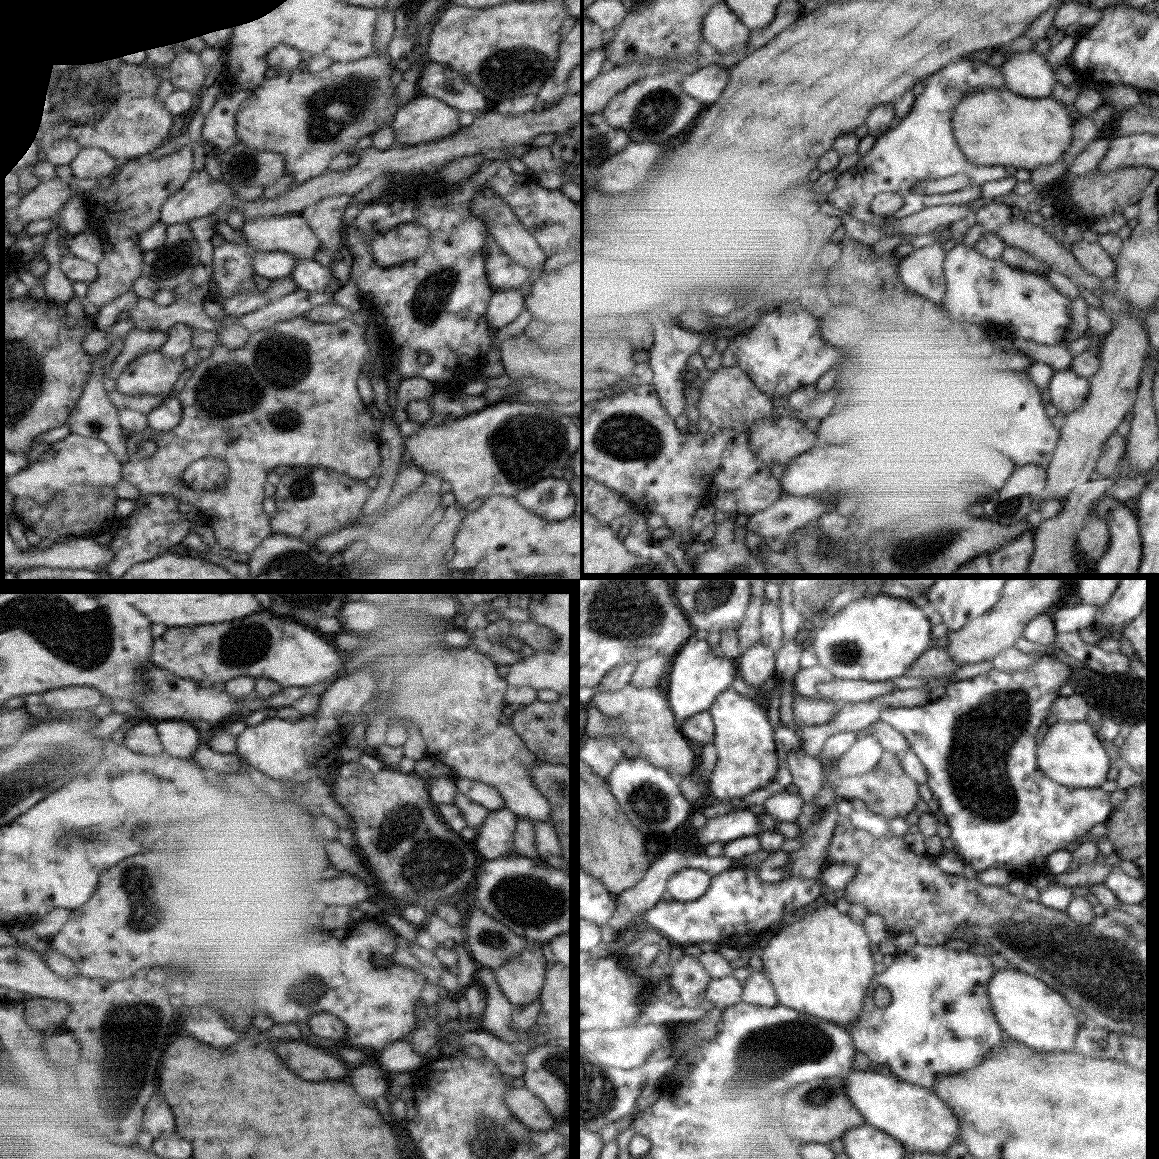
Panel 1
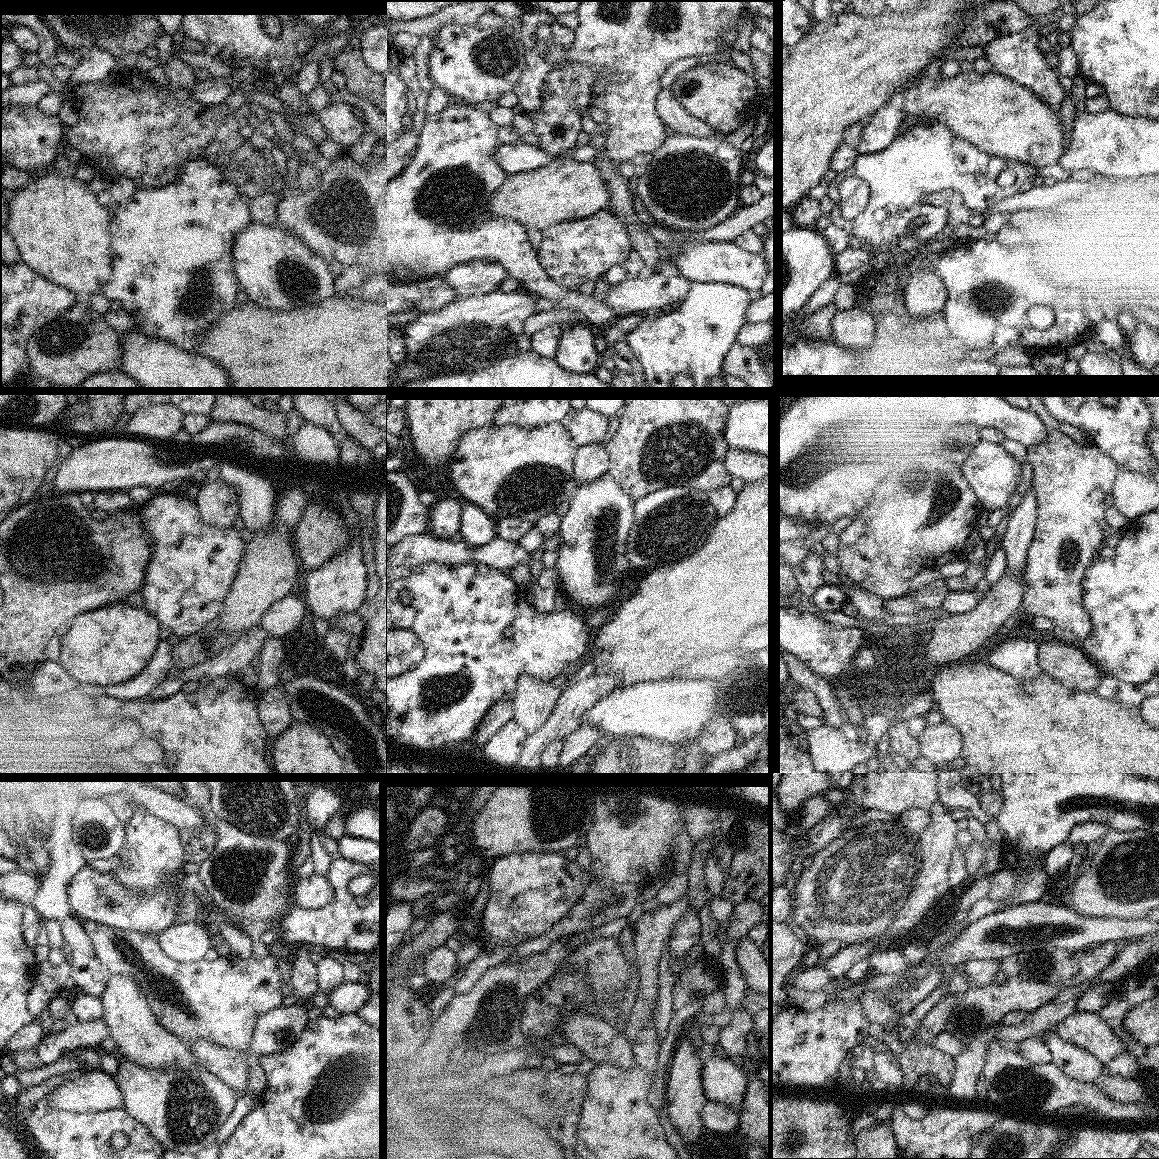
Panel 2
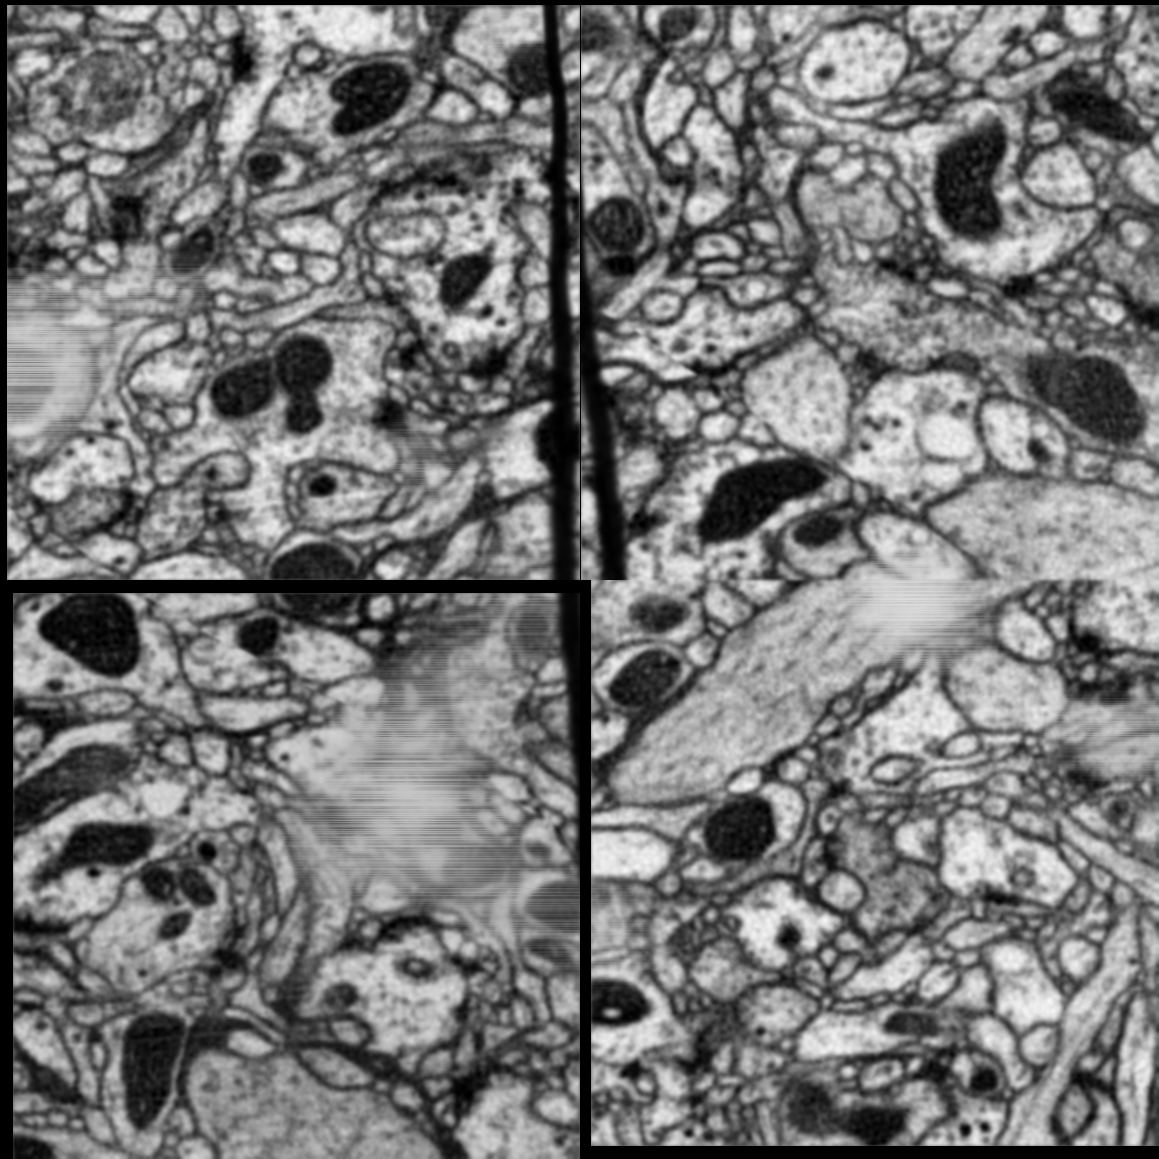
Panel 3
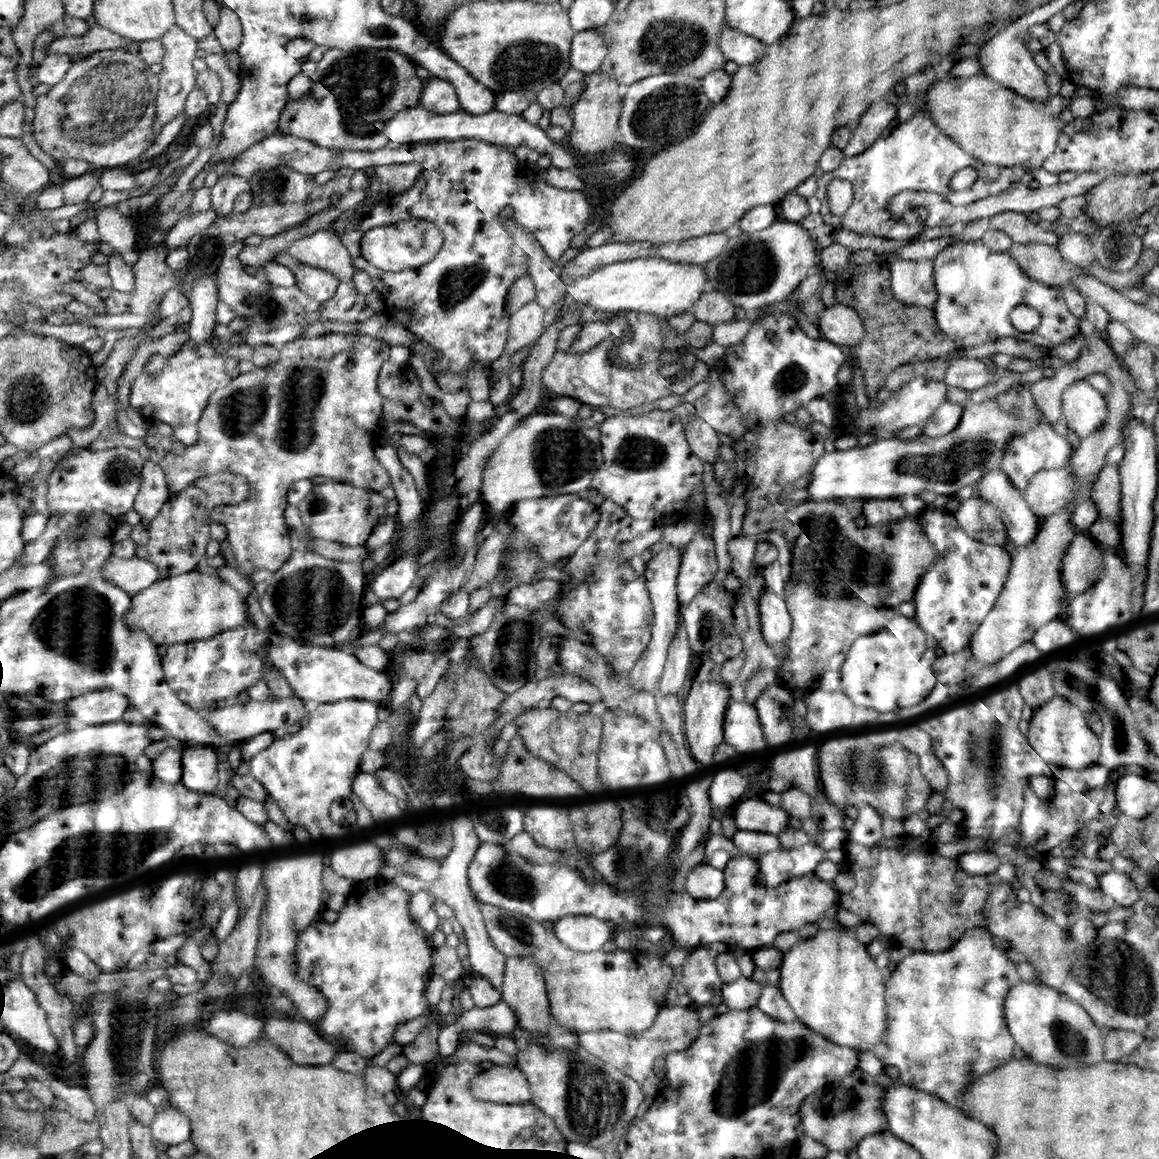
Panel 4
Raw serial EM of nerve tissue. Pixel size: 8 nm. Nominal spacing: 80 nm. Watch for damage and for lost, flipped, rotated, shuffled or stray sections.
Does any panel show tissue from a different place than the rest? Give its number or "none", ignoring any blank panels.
none

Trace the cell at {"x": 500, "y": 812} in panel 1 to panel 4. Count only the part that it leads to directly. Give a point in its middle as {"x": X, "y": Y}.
{"x": 495, "y": 819}

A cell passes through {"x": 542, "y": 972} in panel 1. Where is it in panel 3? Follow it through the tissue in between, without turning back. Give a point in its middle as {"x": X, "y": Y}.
{"x": 569, "y": 993}

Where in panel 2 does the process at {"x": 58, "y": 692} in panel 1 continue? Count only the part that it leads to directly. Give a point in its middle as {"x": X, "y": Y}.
{"x": 478, "y": 276}

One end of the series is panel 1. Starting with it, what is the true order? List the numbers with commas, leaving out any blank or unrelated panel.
1, 3, 4, 2

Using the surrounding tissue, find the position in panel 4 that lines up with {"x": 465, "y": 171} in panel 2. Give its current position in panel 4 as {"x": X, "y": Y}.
{"x": 89, "y": 590}

